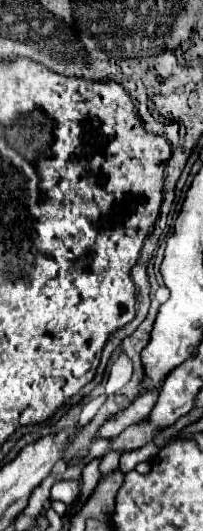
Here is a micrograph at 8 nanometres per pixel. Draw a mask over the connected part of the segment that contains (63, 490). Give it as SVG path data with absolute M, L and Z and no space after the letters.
M59 480L59 482L53 484L51 498L49 498L45 508L49 508L51 500L61 500L61 502L65 502L69 506L69 504L73 504L73 500L77 496L79 496L79 480Z

